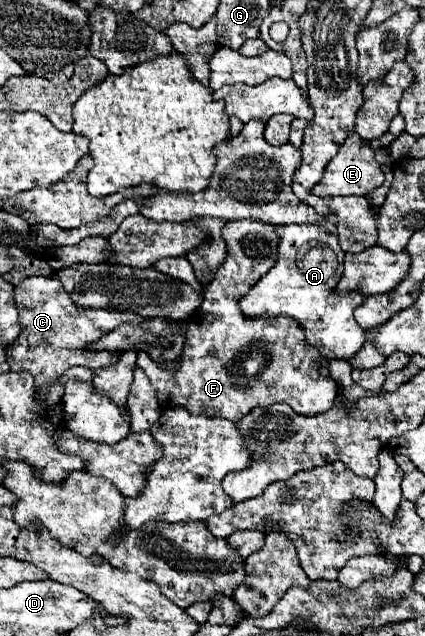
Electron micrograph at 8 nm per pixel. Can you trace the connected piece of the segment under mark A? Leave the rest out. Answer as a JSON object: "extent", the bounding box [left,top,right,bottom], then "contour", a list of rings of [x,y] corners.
{"extent":[241,224,367,358],"contour":[[[289,224],[281,226],[281,246],[277,264],[249,290],[241,300],[243,314],[255,316],[293,316],[305,330],[307,342],[325,358],[353,358],[365,344],[365,332],[357,324],[353,310],[367,298],[359,290],[337,292],[343,274],[345,252],[337,242],[337,226],[321,224]]]}

